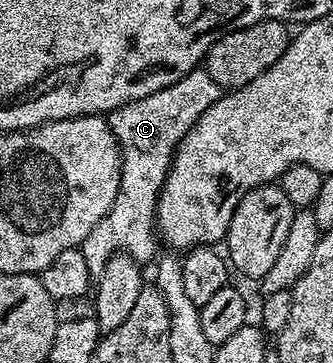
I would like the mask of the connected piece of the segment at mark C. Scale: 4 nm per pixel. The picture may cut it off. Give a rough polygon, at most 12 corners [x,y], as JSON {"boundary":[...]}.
{"boundary":[[196,69],[106,116],[121,185],[81,248],[157,258],[155,210],[175,151],[220,94]]}

